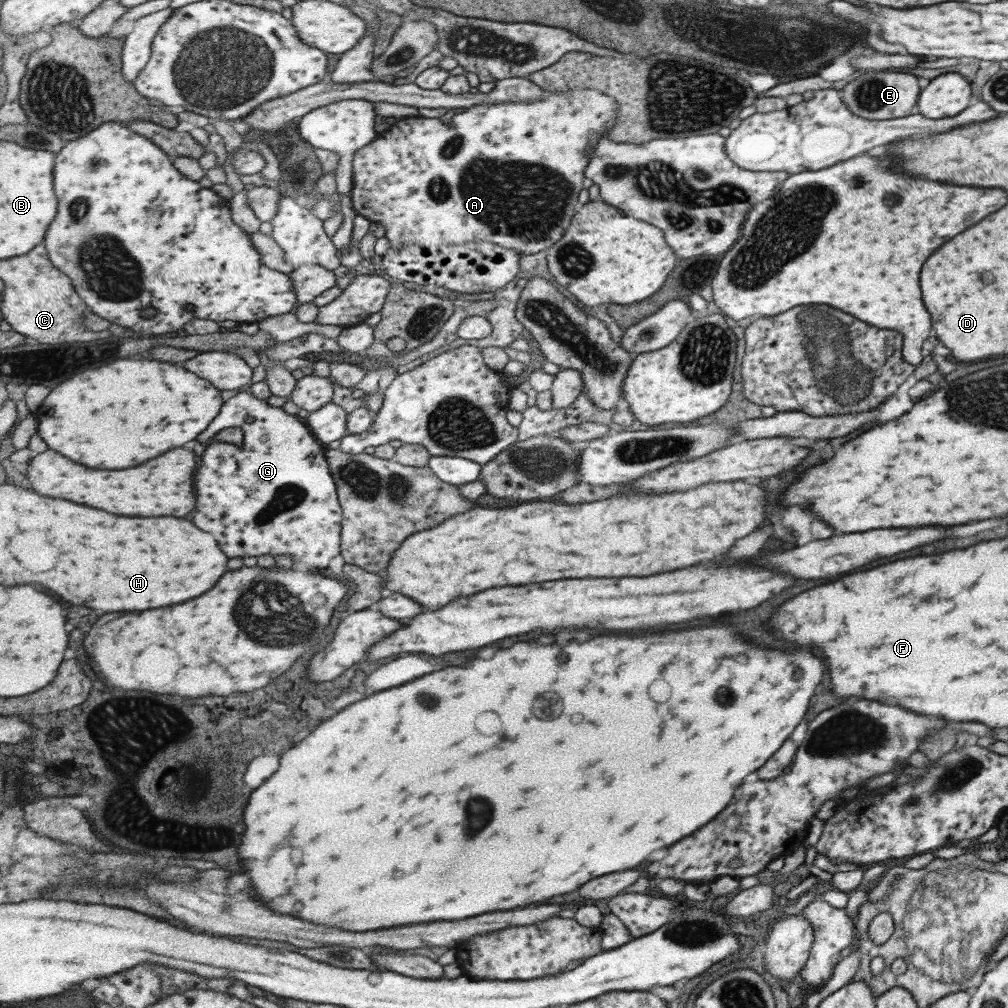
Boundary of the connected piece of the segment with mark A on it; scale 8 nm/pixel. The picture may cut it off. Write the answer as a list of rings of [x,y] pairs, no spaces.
[[[567,88],[565,91],[551,93],[545,99],[526,103],[525,101],[507,101],[506,103],[479,103],[471,108],[456,111],[451,124],[443,124],[439,118],[424,118],[419,115],[399,119],[383,134],[380,134],[371,144],[357,151],[354,158],[354,189],[351,198],[355,210],[369,221],[381,224],[384,237],[389,239],[389,250],[403,250],[407,246],[424,245],[455,245],[470,242],[489,241],[516,250],[523,255],[535,254],[550,249],[559,242],[573,222],[579,194],[585,188],[586,170],[591,162],[594,150],[606,130],[613,128],[621,115],[620,104],[610,91],[590,88]]]

